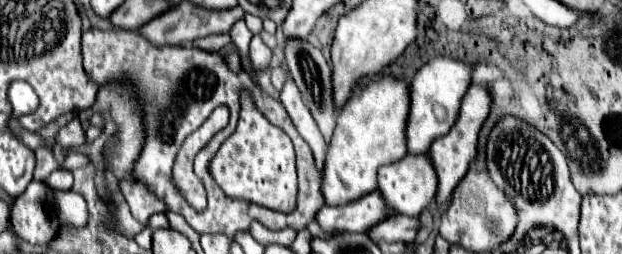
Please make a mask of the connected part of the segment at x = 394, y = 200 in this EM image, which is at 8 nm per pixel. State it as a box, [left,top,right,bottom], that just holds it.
[377,155,437,217]

